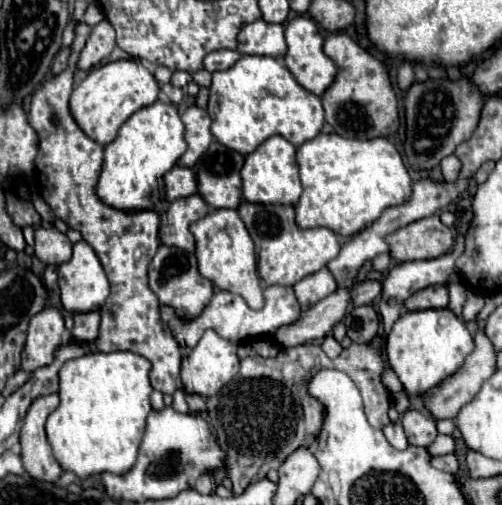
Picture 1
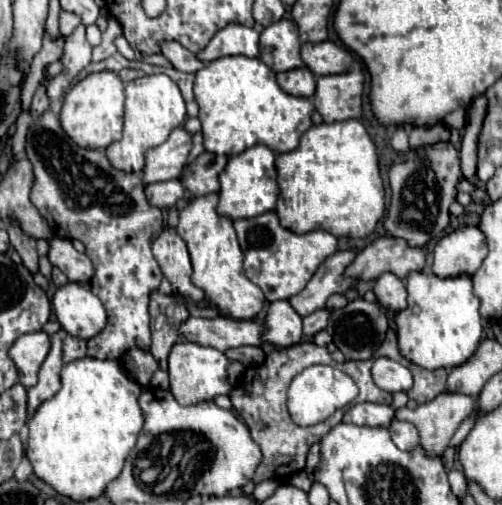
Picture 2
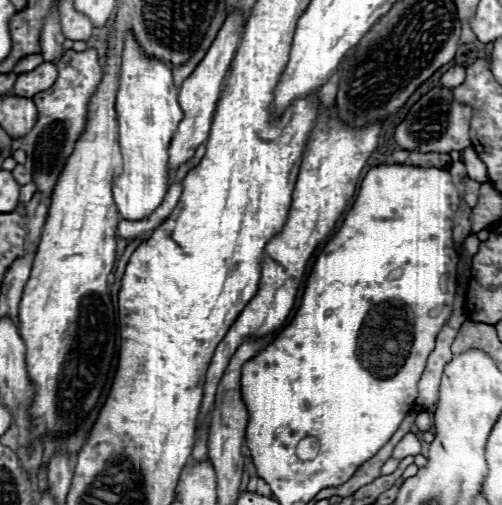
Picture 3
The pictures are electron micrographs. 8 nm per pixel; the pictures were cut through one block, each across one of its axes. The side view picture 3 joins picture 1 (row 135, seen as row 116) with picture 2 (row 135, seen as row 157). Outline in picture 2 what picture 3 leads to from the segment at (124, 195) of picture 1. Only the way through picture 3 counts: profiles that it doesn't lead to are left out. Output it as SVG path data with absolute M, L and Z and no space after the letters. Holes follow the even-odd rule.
M154 74L138 78L124 88L126 94L126 110L124 110L124 134L118 142L106 148L106 156L116 166L116 170L124 170L126 174L140 174L144 170L144 154L146 150L160 146L168 134L186 122L184 98L166 74Z

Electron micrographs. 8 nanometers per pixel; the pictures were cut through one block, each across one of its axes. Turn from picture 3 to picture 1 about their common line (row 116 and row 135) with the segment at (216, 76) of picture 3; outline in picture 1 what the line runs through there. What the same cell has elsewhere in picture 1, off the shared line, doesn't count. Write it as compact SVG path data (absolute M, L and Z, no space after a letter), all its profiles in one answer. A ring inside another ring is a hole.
M190 106L184 114L182 114L182 122L186 126L184 132L184 140L188 144L188 150L180 156L180 166L192 168L196 164L196 160L204 154L204 150L210 146L212 142L212 132L210 132L210 116L204 108L198 106Z

